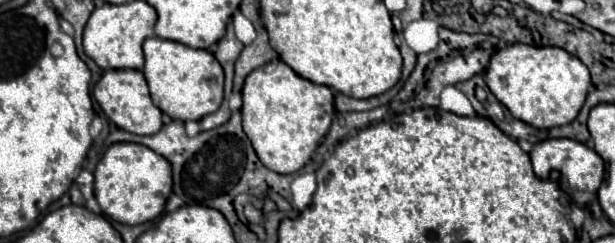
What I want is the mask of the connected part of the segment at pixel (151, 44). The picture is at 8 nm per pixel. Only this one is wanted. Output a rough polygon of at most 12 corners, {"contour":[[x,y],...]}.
{"contour":[[154,36],[142,72],[172,120],[220,108],[212,52]]}

